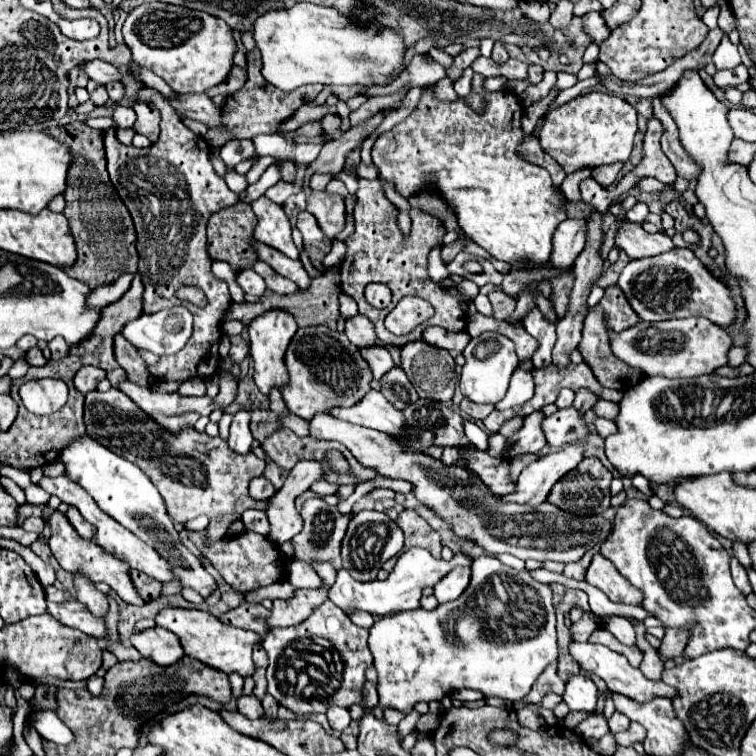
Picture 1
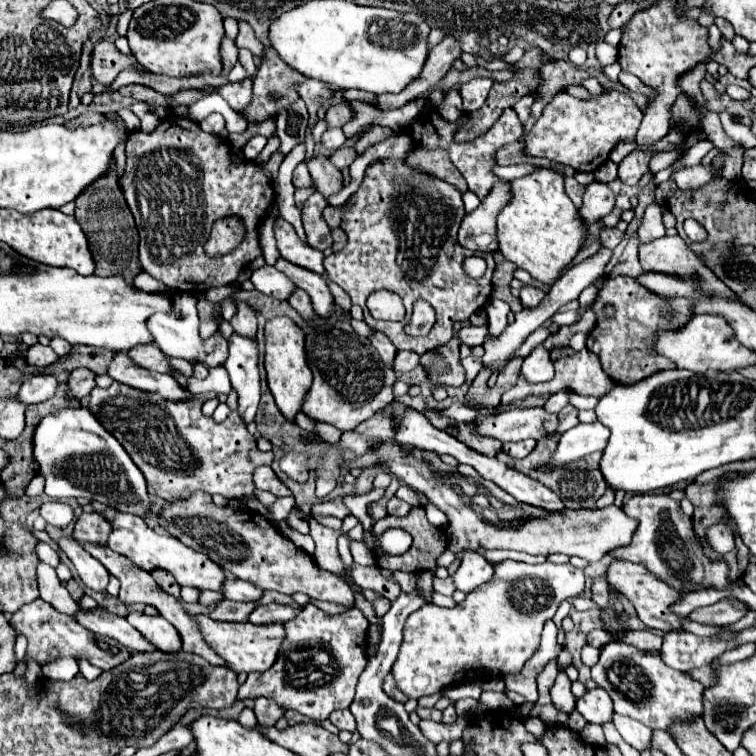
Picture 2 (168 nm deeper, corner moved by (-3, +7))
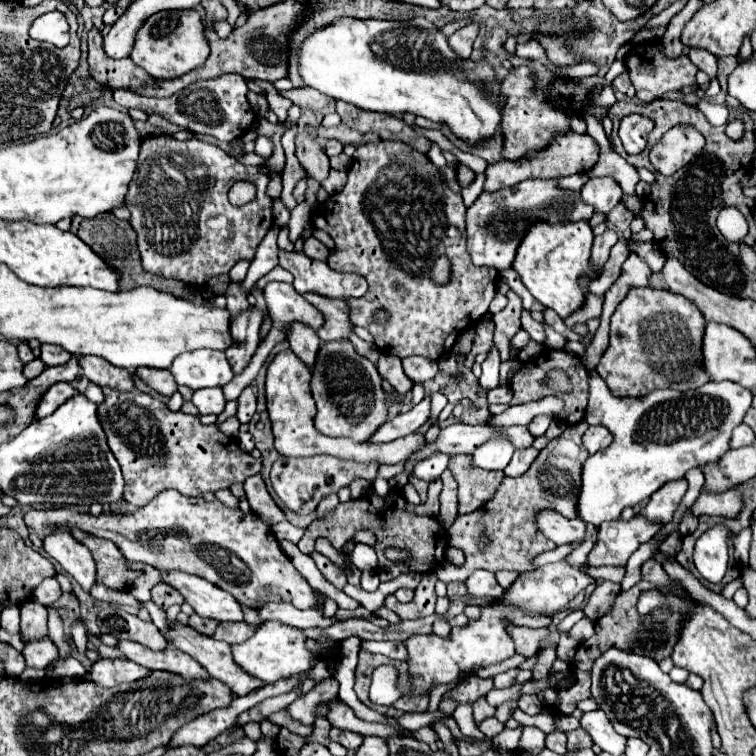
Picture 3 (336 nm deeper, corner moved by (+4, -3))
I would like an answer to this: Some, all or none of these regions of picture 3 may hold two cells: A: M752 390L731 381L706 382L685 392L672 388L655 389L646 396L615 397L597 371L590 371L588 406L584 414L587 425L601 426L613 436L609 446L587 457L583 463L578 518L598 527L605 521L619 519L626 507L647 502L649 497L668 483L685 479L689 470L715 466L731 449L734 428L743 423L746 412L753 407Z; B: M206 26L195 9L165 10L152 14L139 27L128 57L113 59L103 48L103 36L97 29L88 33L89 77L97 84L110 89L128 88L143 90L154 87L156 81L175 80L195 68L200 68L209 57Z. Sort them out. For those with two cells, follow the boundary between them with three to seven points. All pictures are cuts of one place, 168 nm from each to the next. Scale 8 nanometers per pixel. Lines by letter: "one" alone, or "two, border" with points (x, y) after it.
A: one
B: two, border (127, 57), (137, 66), (142, 67), (155, 81)

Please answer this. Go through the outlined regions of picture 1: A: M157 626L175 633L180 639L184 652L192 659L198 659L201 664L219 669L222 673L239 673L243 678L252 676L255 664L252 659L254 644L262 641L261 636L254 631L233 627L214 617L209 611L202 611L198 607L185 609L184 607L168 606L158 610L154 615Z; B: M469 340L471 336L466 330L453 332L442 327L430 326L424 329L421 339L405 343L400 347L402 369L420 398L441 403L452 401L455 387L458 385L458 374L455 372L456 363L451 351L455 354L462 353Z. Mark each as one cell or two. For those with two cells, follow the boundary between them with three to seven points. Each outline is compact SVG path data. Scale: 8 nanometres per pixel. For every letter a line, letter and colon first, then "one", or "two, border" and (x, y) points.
A: one
B: two, border (420, 339), (435, 346), (450, 352)

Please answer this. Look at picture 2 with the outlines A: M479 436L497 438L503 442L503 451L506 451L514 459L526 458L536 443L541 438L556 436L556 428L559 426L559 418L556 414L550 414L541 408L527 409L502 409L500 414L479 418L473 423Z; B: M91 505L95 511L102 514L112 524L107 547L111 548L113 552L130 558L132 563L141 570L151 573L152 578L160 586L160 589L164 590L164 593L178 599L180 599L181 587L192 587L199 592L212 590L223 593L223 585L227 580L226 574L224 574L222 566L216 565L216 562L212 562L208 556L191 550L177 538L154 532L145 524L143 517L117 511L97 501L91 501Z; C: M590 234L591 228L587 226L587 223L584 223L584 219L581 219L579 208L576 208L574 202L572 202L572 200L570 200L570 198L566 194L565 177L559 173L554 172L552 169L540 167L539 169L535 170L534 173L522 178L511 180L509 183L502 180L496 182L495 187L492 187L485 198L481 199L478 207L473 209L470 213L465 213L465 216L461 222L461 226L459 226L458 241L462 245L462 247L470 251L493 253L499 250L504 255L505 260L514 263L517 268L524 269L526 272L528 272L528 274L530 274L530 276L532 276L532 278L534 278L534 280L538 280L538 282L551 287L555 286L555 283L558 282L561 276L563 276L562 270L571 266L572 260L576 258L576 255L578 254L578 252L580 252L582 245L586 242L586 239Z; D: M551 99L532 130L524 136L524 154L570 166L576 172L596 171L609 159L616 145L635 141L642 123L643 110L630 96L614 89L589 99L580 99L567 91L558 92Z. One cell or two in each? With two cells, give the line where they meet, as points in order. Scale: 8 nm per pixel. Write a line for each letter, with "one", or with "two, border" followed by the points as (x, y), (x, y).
A: two, border (537, 440), (526, 438), (518, 441), (505, 441), (503, 443)
B: two, border (151, 573), (156, 568), (165, 569), (180, 587)
C: two, border (509, 183), (510, 200), (500, 210), (496, 218), (496, 240), (499, 249)
D: one

